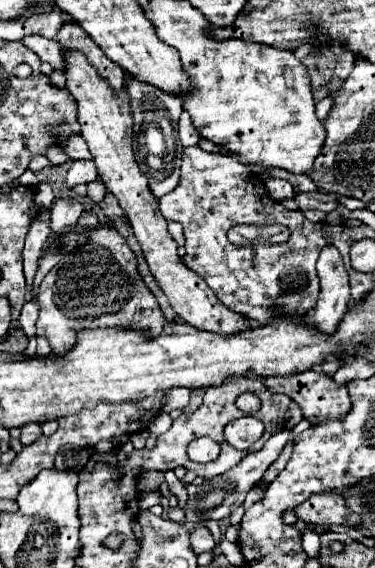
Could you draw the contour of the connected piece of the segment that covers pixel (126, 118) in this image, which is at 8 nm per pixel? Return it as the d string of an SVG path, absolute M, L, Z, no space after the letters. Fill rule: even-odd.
M65 52L65 76L67 90L73 94L79 106L77 118L81 124L81 136L91 150L93 162L97 164L99 180L119 200L119 206L123 208L137 240L141 242L143 256L151 268L151 274L159 282L161 290L165 292L169 304L179 314L179 318L183 322L189 322L189 326L197 330L207 330L215 334L239 334L241 330L251 330L253 326L257 326L253 320L247 320L241 314L223 306L213 290L209 290L209 286L193 270L189 270L177 254L179 246L167 230L167 220L159 212L159 200L149 190L149 182L145 174L141 174L141 168L133 154L133 114L127 90L121 88L121 94L113 94L105 78L101 78L97 70L89 66L85 54Z

